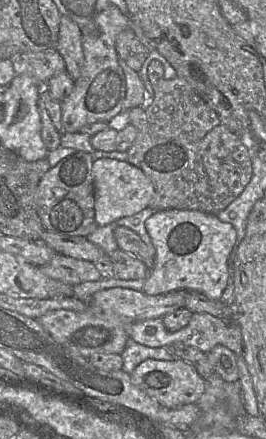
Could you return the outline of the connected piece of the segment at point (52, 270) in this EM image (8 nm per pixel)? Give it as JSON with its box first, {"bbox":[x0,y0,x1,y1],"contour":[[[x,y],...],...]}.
{"bbox":[40,254,102,287],"contour":[[[56,254],[48,264],[40,268],[48,277],[73,287],[102,279],[94,263],[61,254]]]}

